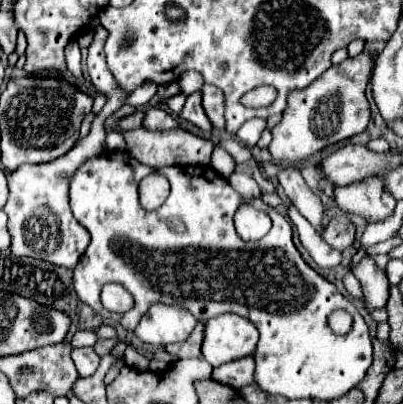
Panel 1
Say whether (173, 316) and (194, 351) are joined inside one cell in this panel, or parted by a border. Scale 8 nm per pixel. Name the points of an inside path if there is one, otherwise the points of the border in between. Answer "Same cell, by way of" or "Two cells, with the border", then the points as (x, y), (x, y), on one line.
Two cells, with the border (164, 348), (164, 346), (168, 344), (175, 344), (176, 342), (186, 341), (187, 337), (193, 332), (193, 329), (197, 326), (198, 322)

